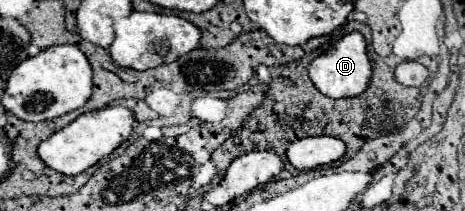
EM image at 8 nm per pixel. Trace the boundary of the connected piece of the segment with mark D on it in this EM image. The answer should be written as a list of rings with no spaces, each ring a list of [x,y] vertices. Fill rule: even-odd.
[[[350,32],[342,40],[334,44],[334,48],[328,54],[318,56],[310,64],[310,78],[314,86],[328,98],[352,98],[360,96],[370,82],[372,76],[372,66],[366,54],[366,40],[360,32]]]

